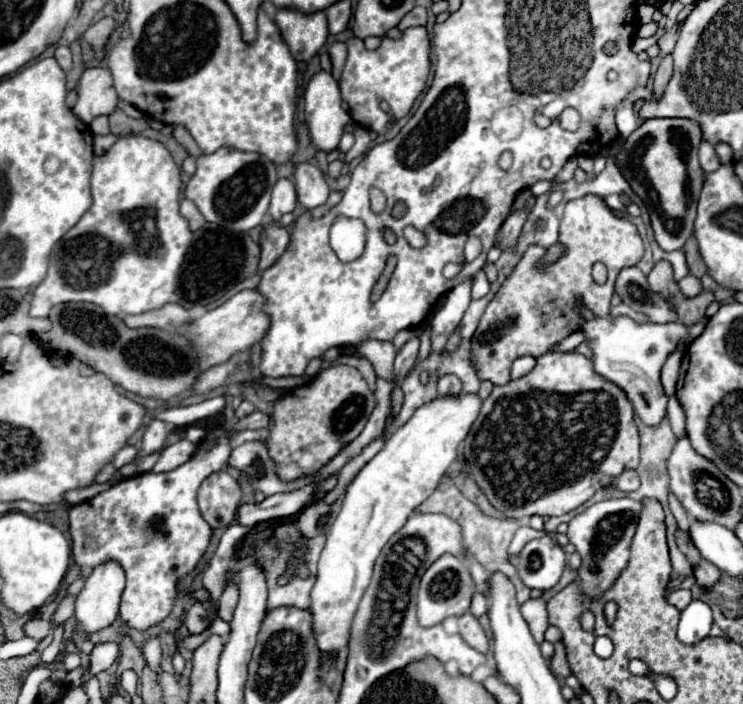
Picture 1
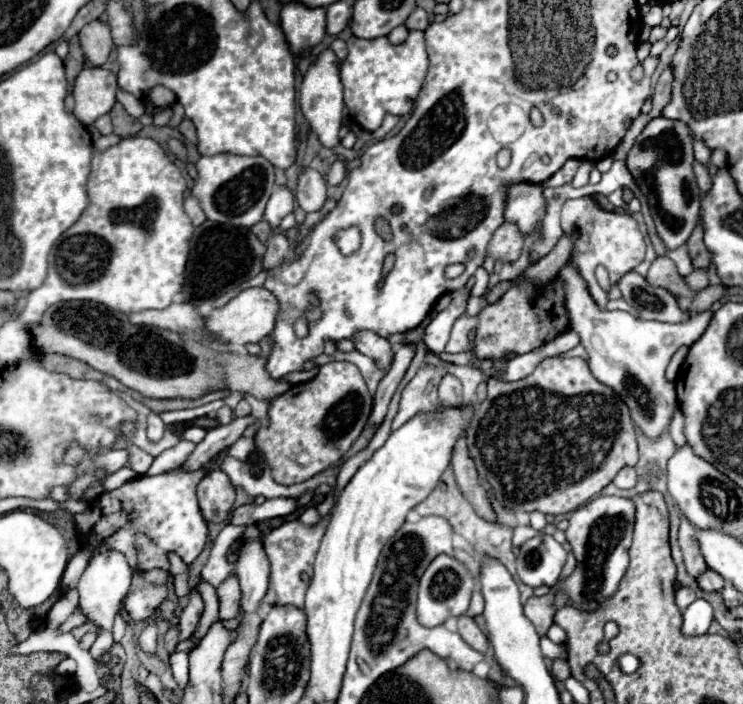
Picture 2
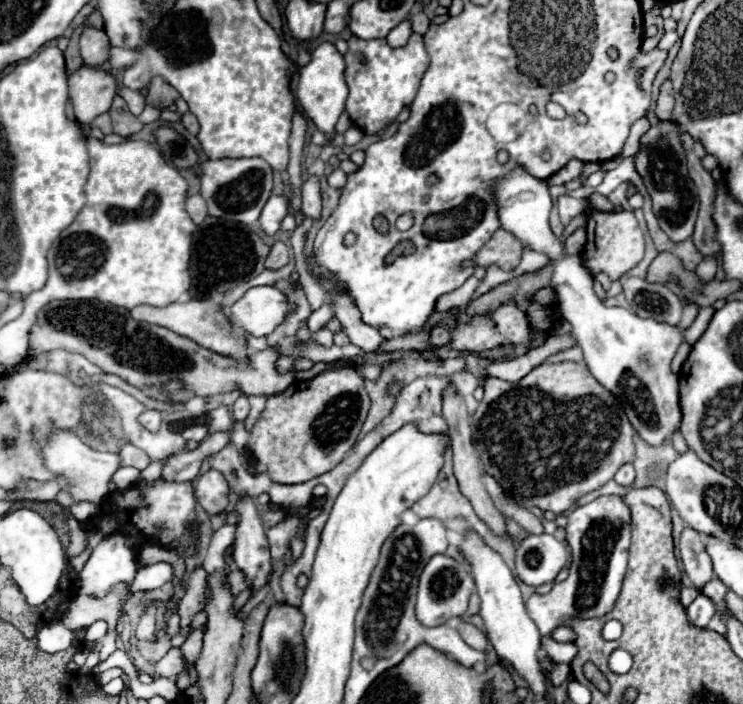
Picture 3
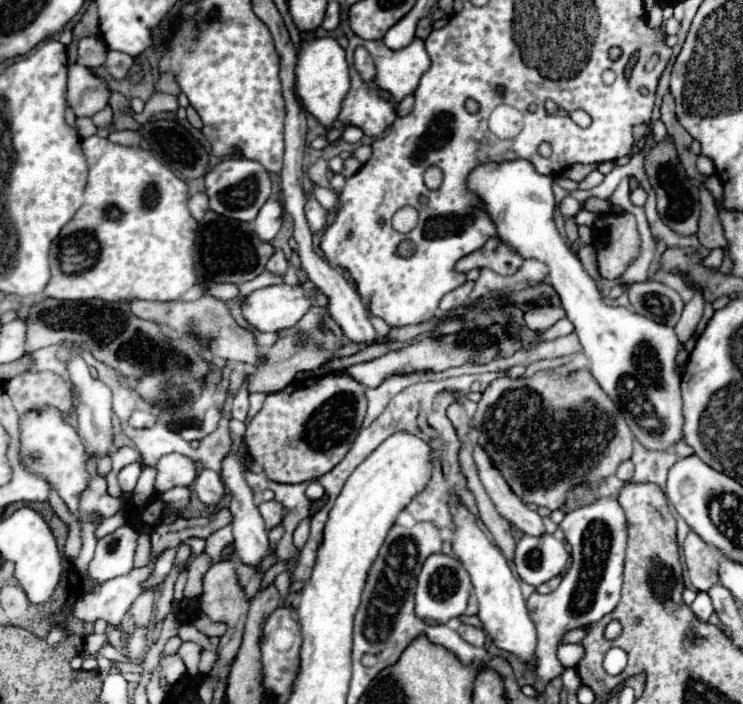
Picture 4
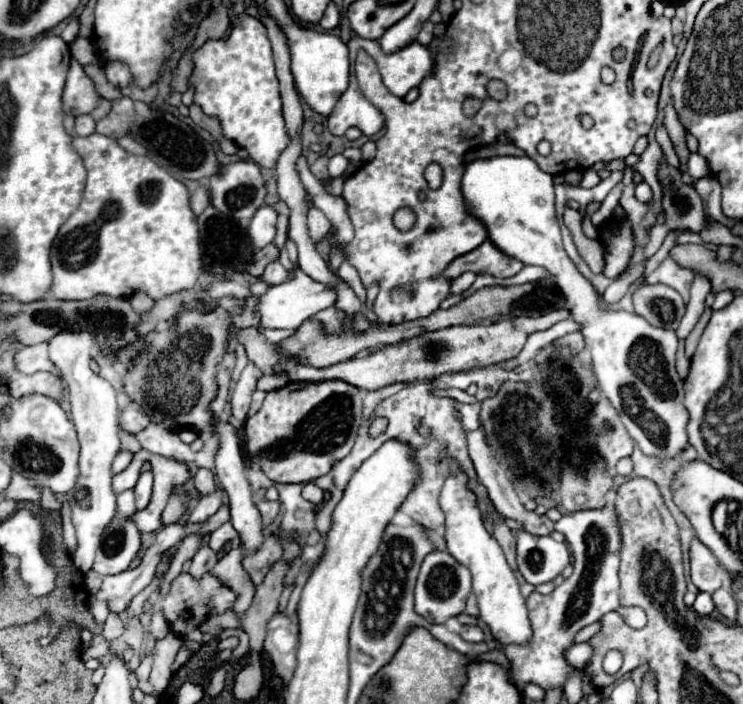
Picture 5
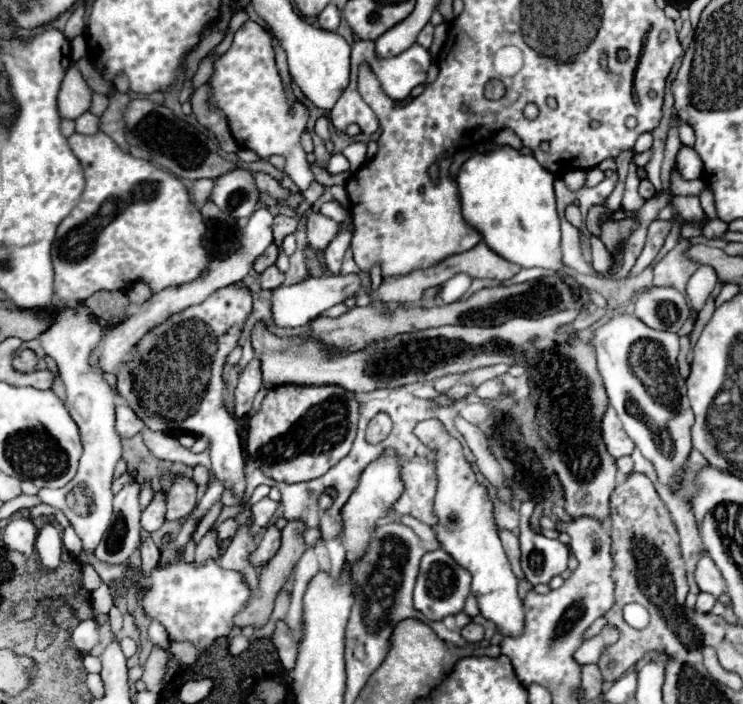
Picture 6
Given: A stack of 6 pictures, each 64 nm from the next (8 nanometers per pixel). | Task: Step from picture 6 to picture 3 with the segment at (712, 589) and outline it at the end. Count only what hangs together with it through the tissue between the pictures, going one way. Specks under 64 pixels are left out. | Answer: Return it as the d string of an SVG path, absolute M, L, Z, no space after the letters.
M688 526L684 528L682 538L680 538L680 554L682 554L686 576L692 580L692 584L698 590L702 590L714 578L714 568L706 552L704 538Z

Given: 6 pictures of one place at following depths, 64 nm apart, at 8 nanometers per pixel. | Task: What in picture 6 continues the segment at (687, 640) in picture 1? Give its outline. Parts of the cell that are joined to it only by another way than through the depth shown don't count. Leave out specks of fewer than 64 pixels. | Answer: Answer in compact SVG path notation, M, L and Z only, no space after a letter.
M700 592L700 594L698 594L698 602L696 602L696 610L700 610L700 612L710 612L714 604L716 604L716 598L714 598L712 594Z

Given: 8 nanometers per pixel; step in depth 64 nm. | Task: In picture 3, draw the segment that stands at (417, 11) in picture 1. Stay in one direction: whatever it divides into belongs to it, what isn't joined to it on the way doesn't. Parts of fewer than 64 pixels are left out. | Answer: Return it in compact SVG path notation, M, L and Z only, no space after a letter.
M418 12L418 14L412 16L412 30L416 34L422 34L424 36L428 32L428 26L430 26L430 20L428 20L428 16L424 12Z

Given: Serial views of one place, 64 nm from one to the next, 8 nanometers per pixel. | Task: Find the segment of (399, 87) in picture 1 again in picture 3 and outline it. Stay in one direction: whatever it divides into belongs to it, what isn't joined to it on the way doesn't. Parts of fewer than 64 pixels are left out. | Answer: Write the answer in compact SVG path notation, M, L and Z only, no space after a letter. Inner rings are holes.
M412 34L408 44L402 48L390 48L386 40L360 40L352 36L348 40L348 52L344 54L344 58L348 62L346 82L350 88L346 112L364 134L378 134L382 128L396 120L406 104L412 104L420 80L430 64L420 34ZM358 54L366 56L366 64L360 60Z

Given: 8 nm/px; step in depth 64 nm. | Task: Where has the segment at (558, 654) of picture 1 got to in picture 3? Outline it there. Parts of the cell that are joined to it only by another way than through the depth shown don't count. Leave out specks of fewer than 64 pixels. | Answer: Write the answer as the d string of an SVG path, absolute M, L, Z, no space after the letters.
M556 664L554 670L549 674L551 685L558 687L563 682L566 682L568 674L570 674L570 666L568 666L568 664Z

